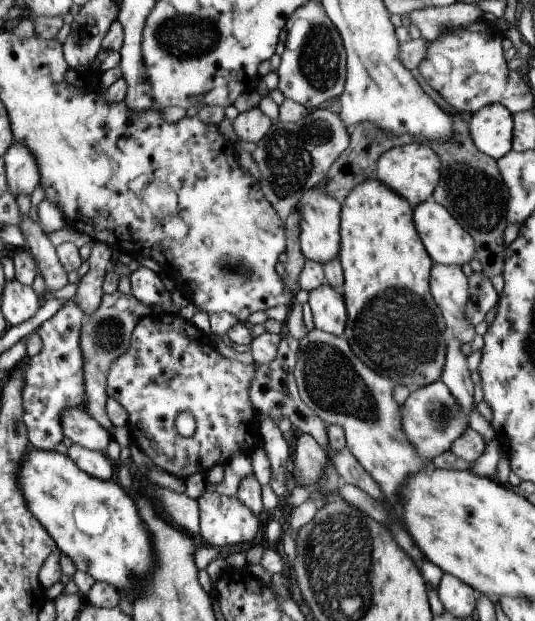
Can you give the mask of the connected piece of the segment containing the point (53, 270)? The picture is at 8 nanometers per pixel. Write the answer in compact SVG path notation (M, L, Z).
M20 213L21 224L18 226L25 237L25 249L33 257L37 270L41 274L45 291L54 293L67 284L66 272L57 258L55 247L39 224L32 222L27 215Z

